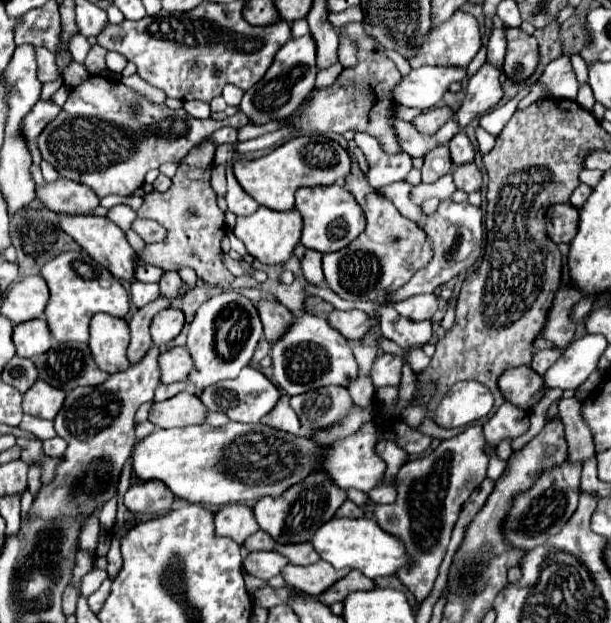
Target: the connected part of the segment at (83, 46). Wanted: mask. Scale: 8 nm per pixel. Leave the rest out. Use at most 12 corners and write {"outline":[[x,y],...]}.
{"outline":[[74,33],[68,49],[76,63],[84,63],[90,43],[82,33]]}

